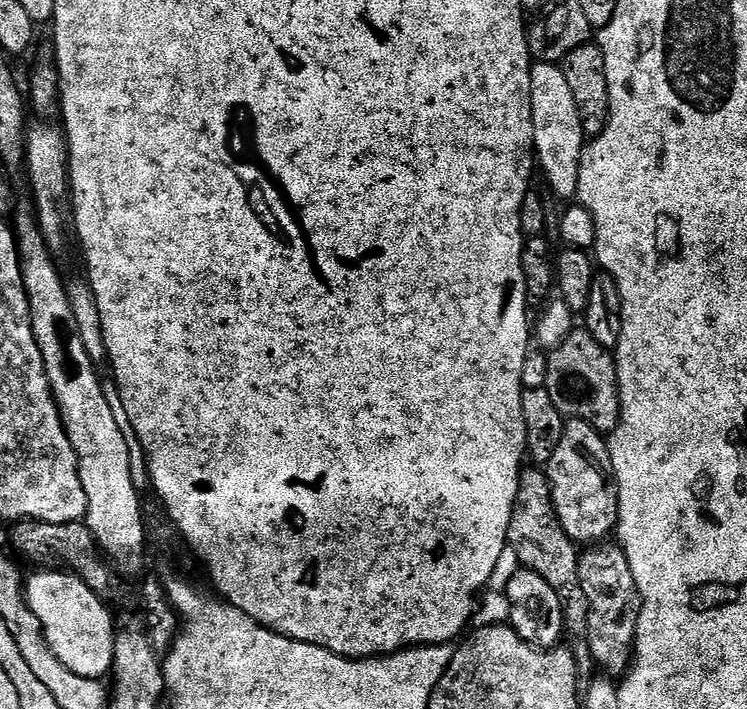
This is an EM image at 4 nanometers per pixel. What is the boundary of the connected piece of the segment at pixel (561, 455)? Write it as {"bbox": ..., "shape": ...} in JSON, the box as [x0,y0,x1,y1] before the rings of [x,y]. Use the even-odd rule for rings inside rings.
{"bbox":[546,420,620,546],"shape":[[[584,420],[565,423],[558,450],[554,450],[554,458],[550,458],[546,472],[556,517],[572,541],[580,546],[595,546],[617,531],[620,503],[616,497],[612,459],[607,439],[595,428]]]}

